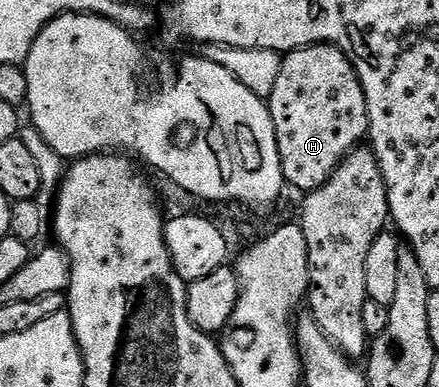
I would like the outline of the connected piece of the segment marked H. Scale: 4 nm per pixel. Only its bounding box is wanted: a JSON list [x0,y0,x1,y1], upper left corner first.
[267,44,368,192]

